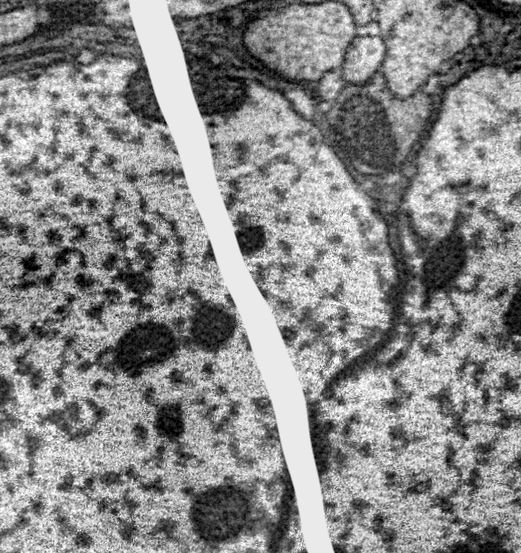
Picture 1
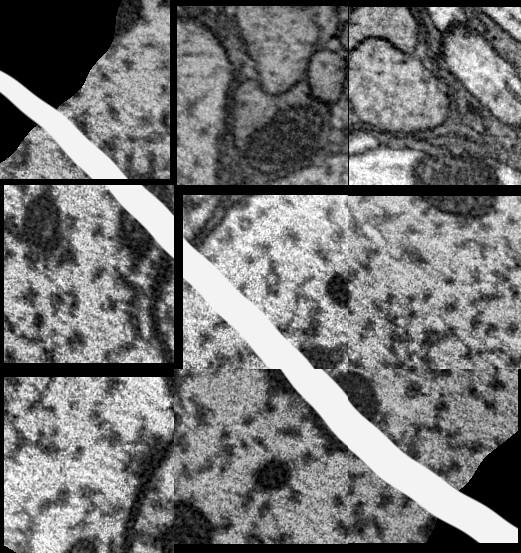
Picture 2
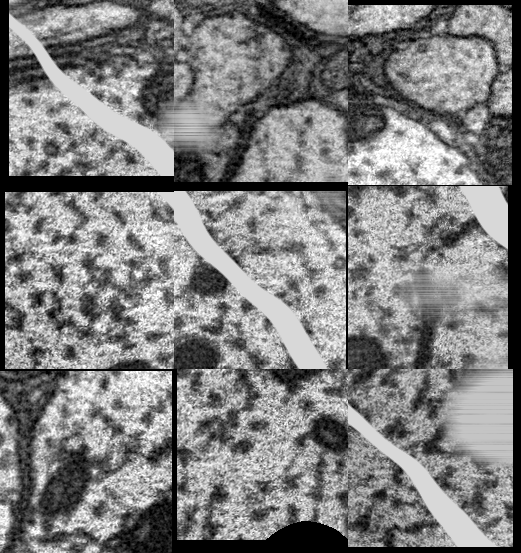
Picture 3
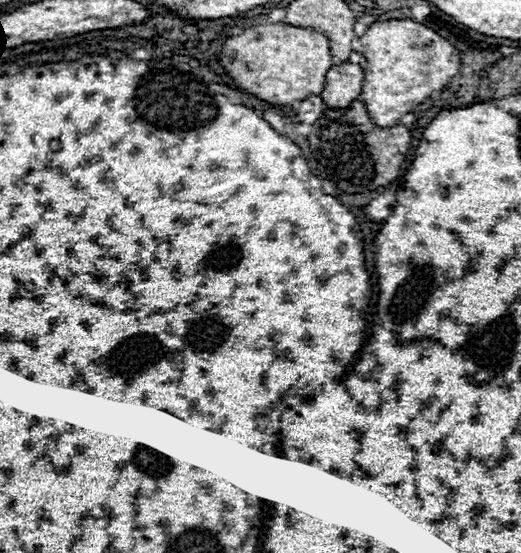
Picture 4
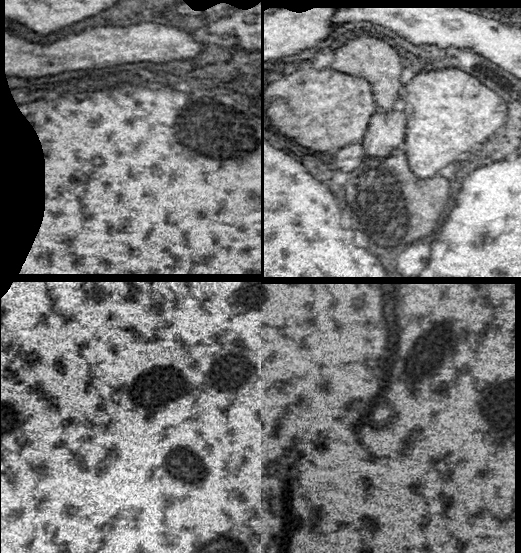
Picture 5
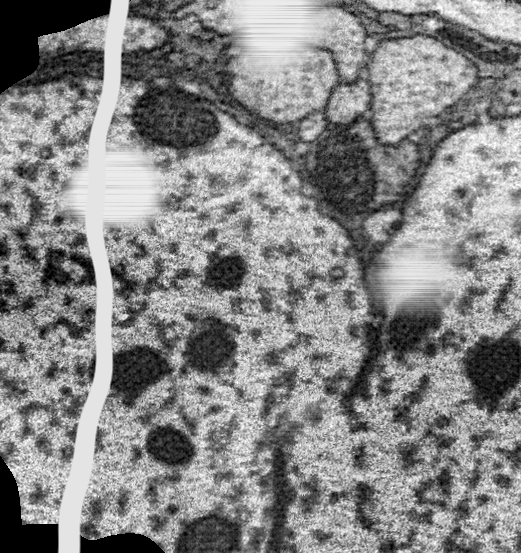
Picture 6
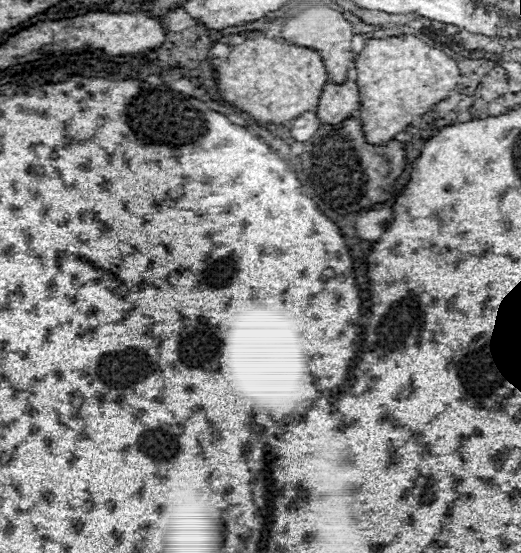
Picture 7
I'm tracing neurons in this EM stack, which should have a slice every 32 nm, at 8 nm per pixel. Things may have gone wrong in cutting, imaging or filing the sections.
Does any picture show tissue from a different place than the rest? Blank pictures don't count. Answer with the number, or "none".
none

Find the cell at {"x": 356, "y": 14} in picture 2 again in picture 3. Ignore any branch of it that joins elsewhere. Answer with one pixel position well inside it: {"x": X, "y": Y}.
{"x": 486, "y": 19}

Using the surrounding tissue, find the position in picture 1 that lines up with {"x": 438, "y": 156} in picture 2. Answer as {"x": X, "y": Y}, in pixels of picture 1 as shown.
{"x": 229, "y": 74}

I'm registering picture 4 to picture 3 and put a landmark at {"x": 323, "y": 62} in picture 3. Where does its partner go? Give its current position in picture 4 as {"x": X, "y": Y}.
{"x": 491, "y": 66}

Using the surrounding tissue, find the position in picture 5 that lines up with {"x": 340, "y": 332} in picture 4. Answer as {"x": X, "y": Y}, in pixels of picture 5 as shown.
{"x": 358, "y": 379}

